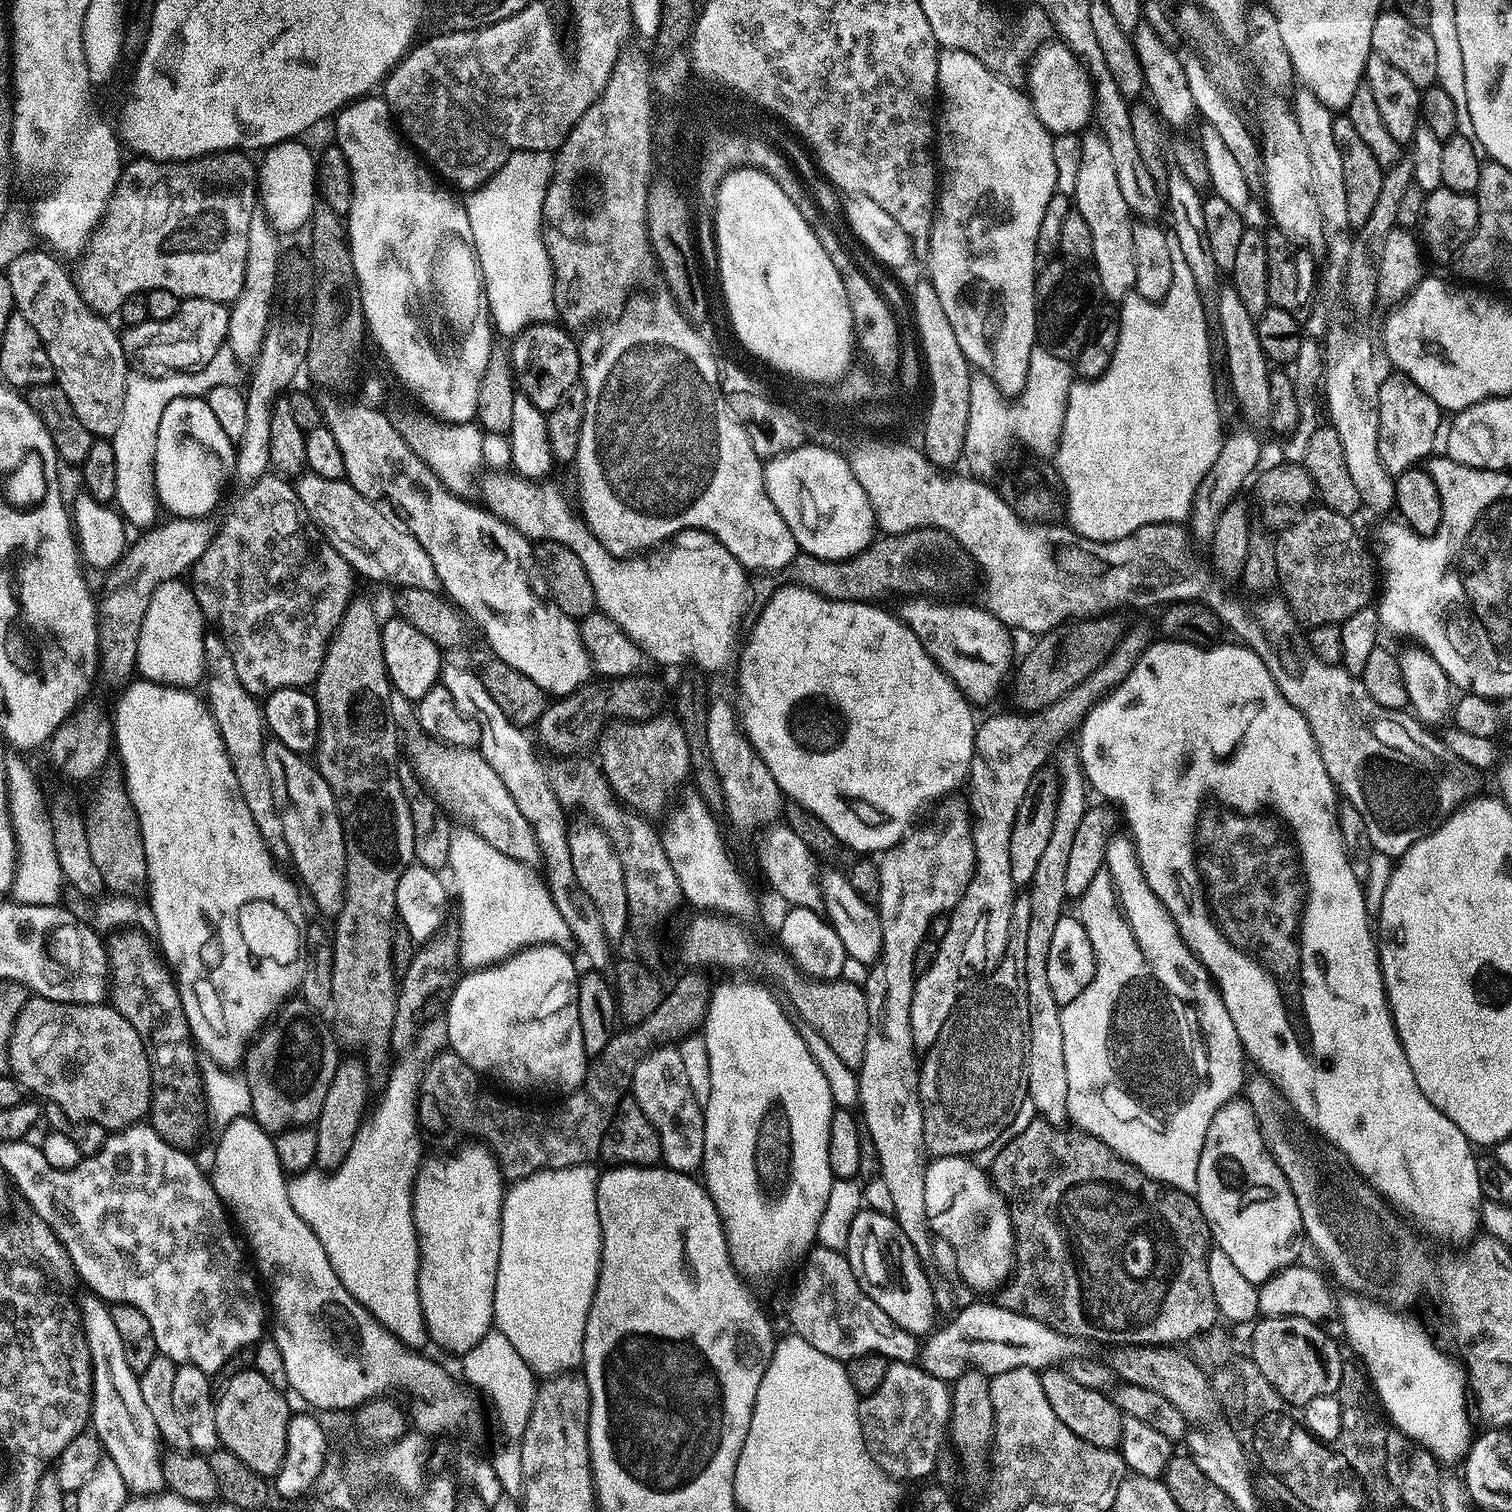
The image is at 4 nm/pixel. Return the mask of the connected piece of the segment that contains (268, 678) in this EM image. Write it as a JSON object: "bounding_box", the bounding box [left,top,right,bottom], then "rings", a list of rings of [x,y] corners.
{"bounding_box":[190,474,354,698],"rings":[[[269,474],[258,478],[258,482],[254,482],[245,489],[229,512],[228,518],[219,523],[210,546],[206,546],[206,554],[202,554],[202,558],[198,558],[198,562],[190,569],[190,574],[194,576],[196,582],[196,584],[194,583],[194,593],[197,603],[200,604],[200,611],[207,623],[211,627],[212,624],[216,627],[213,629],[222,638],[226,650],[230,650],[230,658],[234,658],[234,670],[238,674],[238,682],[242,682],[242,686],[246,686],[248,693],[257,698],[268,697],[272,692],[277,692],[282,688],[307,689],[315,681],[317,674],[322,670],[328,643],[332,641],[332,635],[336,632],[337,625],[340,624],[340,618],[348,608],[348,601],[354,596],[354,592],[352,592],[354,573],[346,562],[346,558],[342,558],[342,554],[338,554],[338,550],[334,550],[334,546],[330,546],[330,542],[306,514],[304,507],[300,505],[295,487],[289,481],[287,484],[284,480],[287,479],[283,475]]]}

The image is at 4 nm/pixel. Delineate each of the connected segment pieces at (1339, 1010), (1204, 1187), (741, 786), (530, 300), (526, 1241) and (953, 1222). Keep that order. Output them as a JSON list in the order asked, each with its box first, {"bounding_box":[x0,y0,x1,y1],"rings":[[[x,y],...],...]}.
[{"bounding_box":[1080,638,1482,1233],"rings":[[[1160,638],[1157,644],[1149,643],[1138,662],[1134,662],[1134,670],[1130,670],[1121,684],[1097,702],[1080,724],[1080,770],[1095,795],[1097,792],[1120,807],[1128,823],[1126,832],[1134,841],[1145,882],[1172,916],[1184,945],[1200,959],[1200,965],[1220,989],[1220,996],[1226,1002],[1226,1010],[1230,1010],[1230,1019],[1234,1022],[1234,1030],[1238,1030],[1247,1059],[1256,1060],[1255,1067],[1276,1081],[1276,1087],[1295,1108],[1297,1116],[1323,1139],[1340,1148],[1353,1168],[1369,1183],[1375,1184],[1386,1200],[1398,1205],[1405,1213],[1410,1212],[1432,1232],[1475,1233],[1481,1227],[1482,1203],[1476,1165],[1478,1156],[1472,1153],[1474,1148],[1466,1134],[1462,1134],[1462,1130],[1458,1130],[1458,1126],[1454,1126],[1454,1122],[1450,1122],[1450,1118],[1446,1118],[1446,1114],[1442,1114],[1442,1110],[1435,1108],[1430,1098],[1418,1090],[1414,1070],[1410,1070],[1410,1062],[1406,1062],[1406,1050],[1402,1050],[1396,1023],[1392,1021],[1392,1012],[1388,1008],[1388,995],[1384,992],[1380,950],[1373,921],[1366,910],[1364,886],[1361,877],[1356,877],[1352,860],[1344,849],[1346,841],[1340,833],[1336,809],[1336,783],[1330,774],[1326,774],[1322,754],[1306,718],[1286,702],[1264,664],[1263,655],[1240,644],[1220,643],[1205,646],[1167,638]]]},{"bounding_box":[1194,1098,1304,1286],"rings":[[[1237,1098],[1230,1102],[1226,1102],[1226,1106],[1222,1106],[1222,1110],[1218,1110],[1218,1114],[1214,1114],[1214,1118],[1210,1121],[1210,1130],[1206,1130],[1206,1142],[1202,1142],[1202,1154],[1198,1158],[1198,1182],[1196,1183],[1196,1191],[1194,1195],[1196,1201],[1200,1204],[1202,1214],[1206,1218],[1208,1230],[1211,1239],[1214,1241],[1215,1247],[1226,1250],[1226,1254],[1234,1262],[1234,1266],[1238,1266],[1239,1272],[1241,1272],[1249,1282],[1259,1286],[1266,1283],[1272,1275],[1279,1272],[1280,1269],[1288,1267],[1290,1261],[1293,1259],[1292,1243],[1295,1242],[1296,1235],[1298,1237],[1301,1235],[1304,1223],[1300,1217],[1298,1202],[1290,1190],[1290,1182],[1286,1182],[1286,1174],[1282,1174],[1278,1162],[1270,1154],[1270,1150],[1266,1146],[1266,1142],[1260,1133],[1260,1127],[1256,1121],[1254,1110],[1249,1106],[1247,1100]]]},{"bounding_box":[706,700,782,828],"rings":[[[716,700],[707,705],[706,742],[714,758],[714,770],[722,778],[722,794],[726,798],[726,816],[740,828],[750,828],[759,820],[773,821],[782,812],[782,793],[774,774],[766,770],[766,762],[754,750],[744,732],[741,717],[724,700]]]},{"bounding_box":[466,152,556,338],"rings":[[[513,152],[512,156],[492,175],[492,179],[471,193],[466,200],[470,230],[474,234],[472,245],[476,247],[476,259],[484,276],[484,293],[488,299],[488,315],[495,331],[505,338],[519,334],[532,324],[543,324],[556,316],[552,301],[552,264],[540,236],[542,202],[546,198],[548,183],[552,177],[553,157],[547,152]]]},{"bounding_box":[494,1163,601,1378],"rings":[[[595,1163],[575,1164],[569,1168],[547,1168],[515,1181],[504,1193],[504,1205],[500,1211],[500,1253],[498,1254],[498,1274],[494,1282],[494,1328],[506,1336],[507,1341],[518,1350],[519,1357],[526,1366],[540,1378],[553,1378],[572,1374],[584,1363],[584,1335],[586,1318],[594,1298],[596,1283],[600,1277],[600,1223],[598,1222],[598,1182],[601,1169]]]},{"bounding_box":[924,1156,1016,1294],"rings":[[[938,1156],[927,1161],[924,1181],[928,1227],[941,1241],[947,1241],[954,1248],[960,1280],[980,1294],[990,1291],[991,1288],[999,1289],[1014,1267],[1016,1240],[1012,1236],[1008,1205],[999,1191],[993,1188],[989,1173],[963,1156]]]}]

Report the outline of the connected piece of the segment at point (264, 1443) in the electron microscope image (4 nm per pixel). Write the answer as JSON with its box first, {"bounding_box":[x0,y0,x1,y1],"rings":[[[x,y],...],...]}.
{"bounding_box":[216,1370,290,1478],"rings":[[[245,1370],[226,1380],[224,1389],[219,1389],[216,1401],[216,1421],[221,1445],[233,1452],[250,1470],[265,1478],[275,1477],[286,1454],[286,1426],[290,1409],[285,1393],[270,1386],[262,1374]]]}

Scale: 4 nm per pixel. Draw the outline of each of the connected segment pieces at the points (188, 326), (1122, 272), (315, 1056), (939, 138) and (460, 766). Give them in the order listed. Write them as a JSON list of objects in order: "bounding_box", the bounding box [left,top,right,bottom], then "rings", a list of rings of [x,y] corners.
[{"bounding_box":[122,298,229,373],"rings":[[[184,298],[178,306],[178,314],[174,318],[165,320],[147,319],[140,325],[125,327],[122,332],[124,355],[129,361],[145,364],[148,370],[163,370],[165,373],[190,372],[202,368],[210,362],[218,348],[226,344],[228,338],[228,310],[229,305],[210,298]]]},{"bounding_box":[1074,131,1136,302],"rings":[[[1085,131],[1079,137],[1080,157],[1074,206],[1082,214],[1082,218],[1086,218],[1088,229],[1094,238],[1090,260],[1098,270],[1100,291],[1107,299],[1109,296],[1113,302],[1119,302],[1136,286],[1132,234],[1134,217],[1126,206],[1126,198],[1122,198],[1122,189],[1118,187],[1118,170],[1114,166],[1110,146],[1106,146],[1106,138],[1101,136],[1099,131],[1091,131]]]},{"bounding_box":[242,998,342,1134],"rings":[[[289,998],[247,1045],[242,1075],[250,1090],[250,1116],[265,1132],[275,1134],[286,1128],[312,1126],[322,1114],[326,1090],[330,1090],[334,1070],[338,1070],[342,1059],[336,1036],[324,1020],[303,998]]]},{"bounding_box":[926,51,1056,398],"rings":[[[941,51],[936,86],[938,123],[934,128],[934,155],[938,161],[938,195],[926,257],[927,275],[934,290],[938,290],[942,310],[946,310],[946,318],[969,365],[987,377],[1002,397],[1016,398],[1024,391],[1030,354],[1038,344],[1036,243],[1042,214],[1046,214],[1046,206],[1056,192],[1054,136],[1038,122],[1027,95],[1005,77],[982,66],[974,54]]]},{"bounding_box":[415,742,541,866],"rings":[[[439,742],[431,746],[432,753],[422,753],[420,760],[415,761],[415,766],[420,779],[428,785],[441,805],[453,813],[458,812],[469,827],[486,838],[494,850],[506,854],[506,858],[514,858],[519,864],[527,866],[539,865],[541,854],[538,838],[530,822],[522,816],[517,803],[502,784],[502,779],[494,774],[483,754],[470,748],[450,748]]]}]

